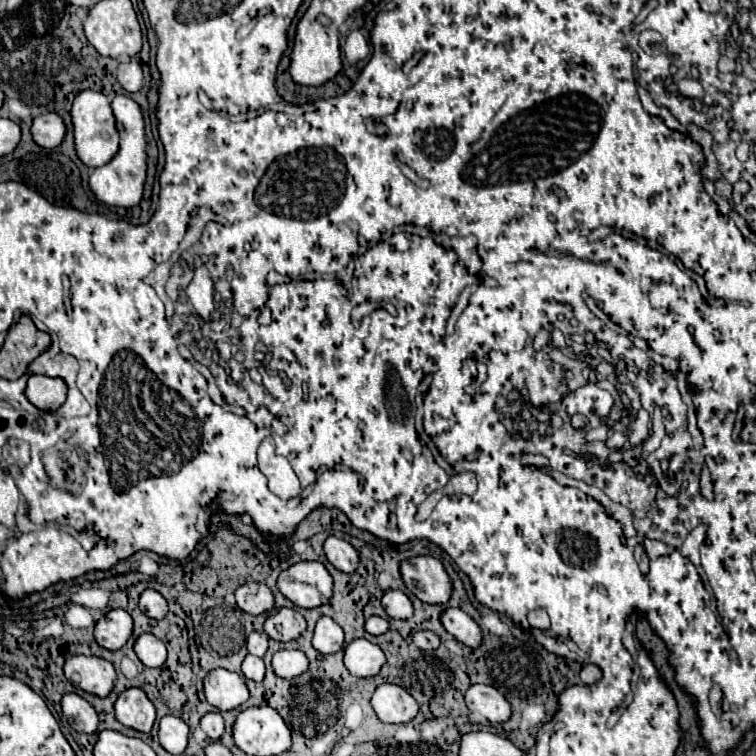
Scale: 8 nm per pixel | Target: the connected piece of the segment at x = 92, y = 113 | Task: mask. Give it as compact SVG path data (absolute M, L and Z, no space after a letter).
M82 90L76 94L72 102L70 116L74 126L74 146L76 146L78 158L88 168L104 166L104 162L110 162L112 154L116 154L118 150L118 130L116 130L116 122L114 122L114 114L112 114L108 98L94 90Z

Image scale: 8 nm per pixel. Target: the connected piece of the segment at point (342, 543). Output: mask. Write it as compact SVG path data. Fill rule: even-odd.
M328 536L326 542L324 542L324 554L328 558L328 562L338 568L340 572L354 572L358 568L358 562L360 562L360 556L358 552L352 548L352 544L348 544L346 540L342 538L336 538L336 536Z

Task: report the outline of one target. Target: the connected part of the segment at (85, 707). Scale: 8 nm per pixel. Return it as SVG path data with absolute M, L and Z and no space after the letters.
M70 692L62 696L62 714L70 722L76 732L92 734L98 730L98 714L96 710L78 694Z

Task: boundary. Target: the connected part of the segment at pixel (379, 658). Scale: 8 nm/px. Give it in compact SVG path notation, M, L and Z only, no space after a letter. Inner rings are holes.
M366 638L352 640L344 646L344 666L352 676L376 676L386 664L386 656L380 646L372 644Z

